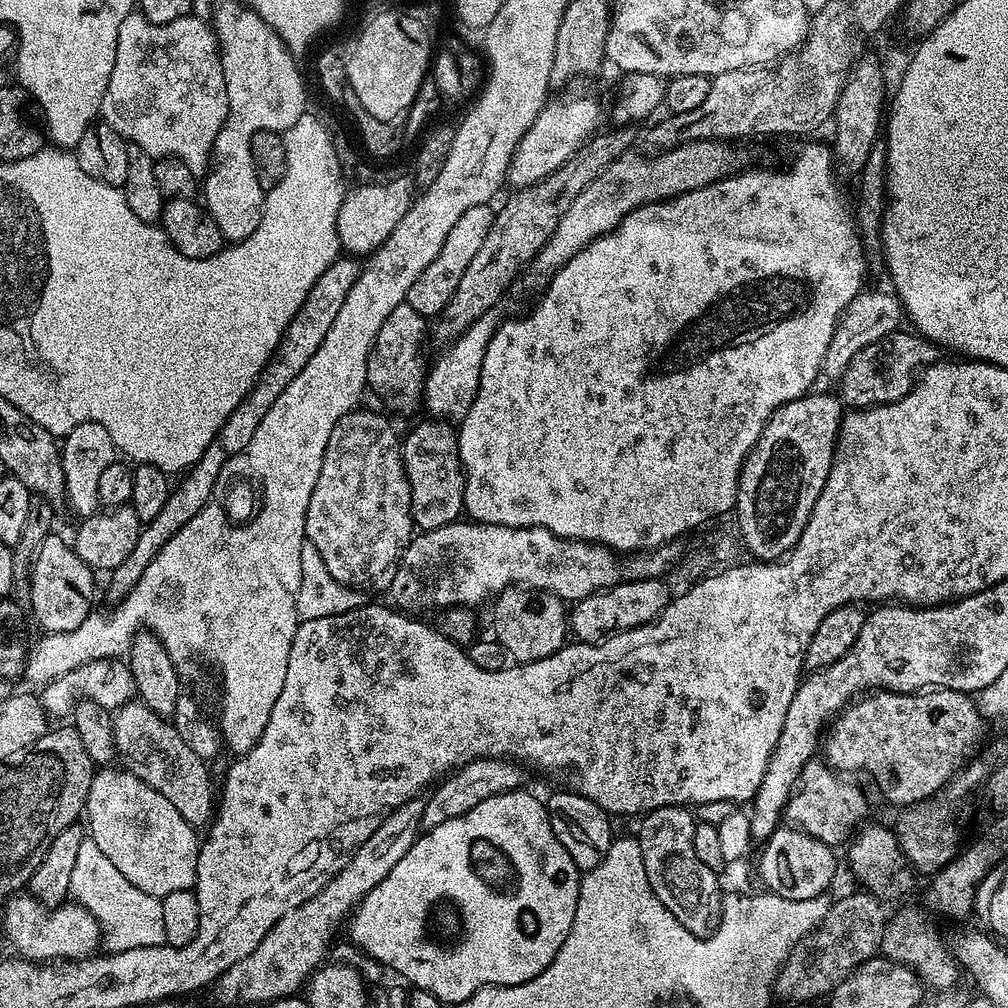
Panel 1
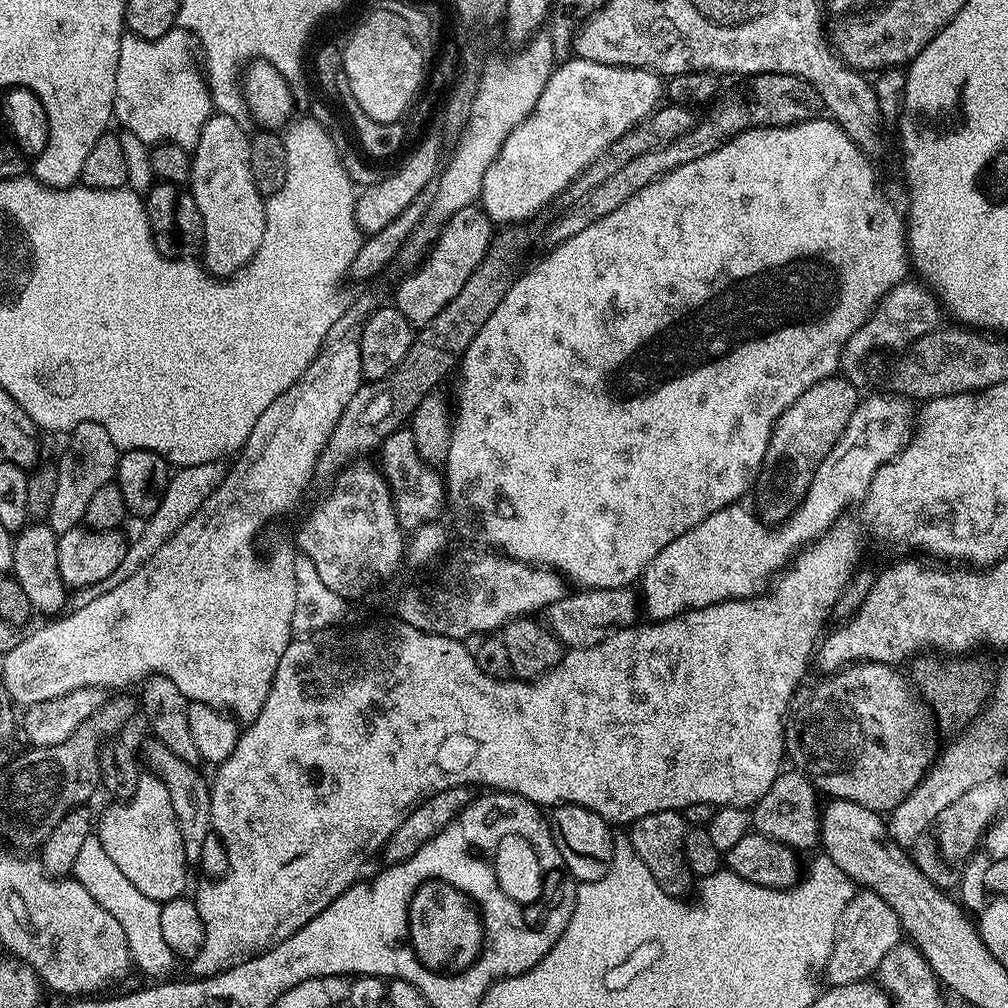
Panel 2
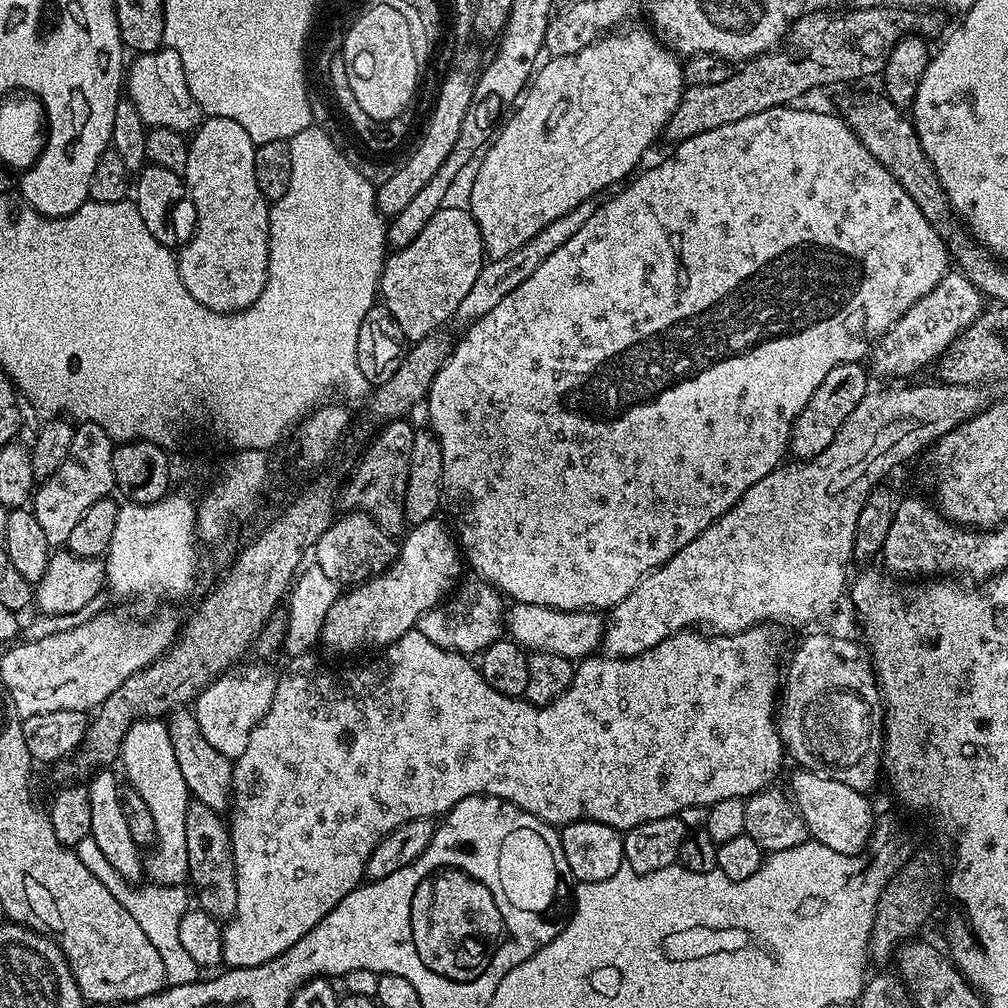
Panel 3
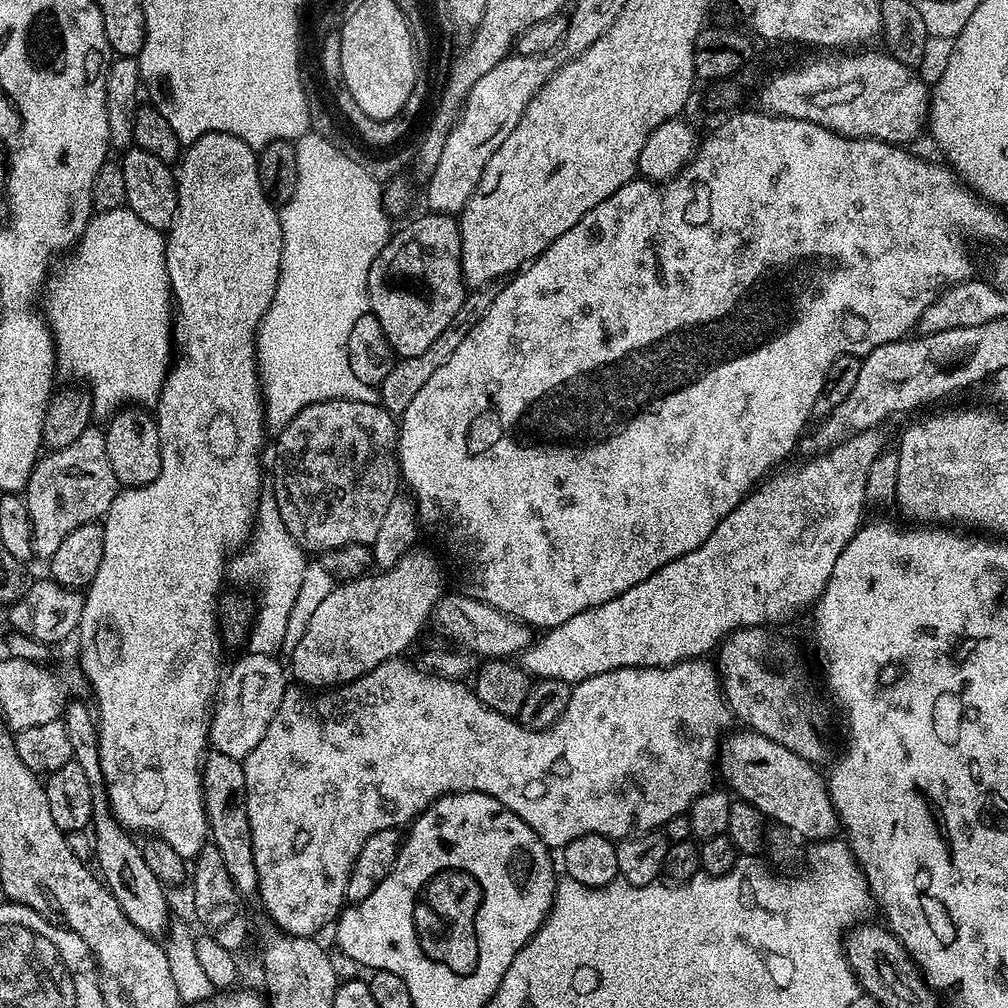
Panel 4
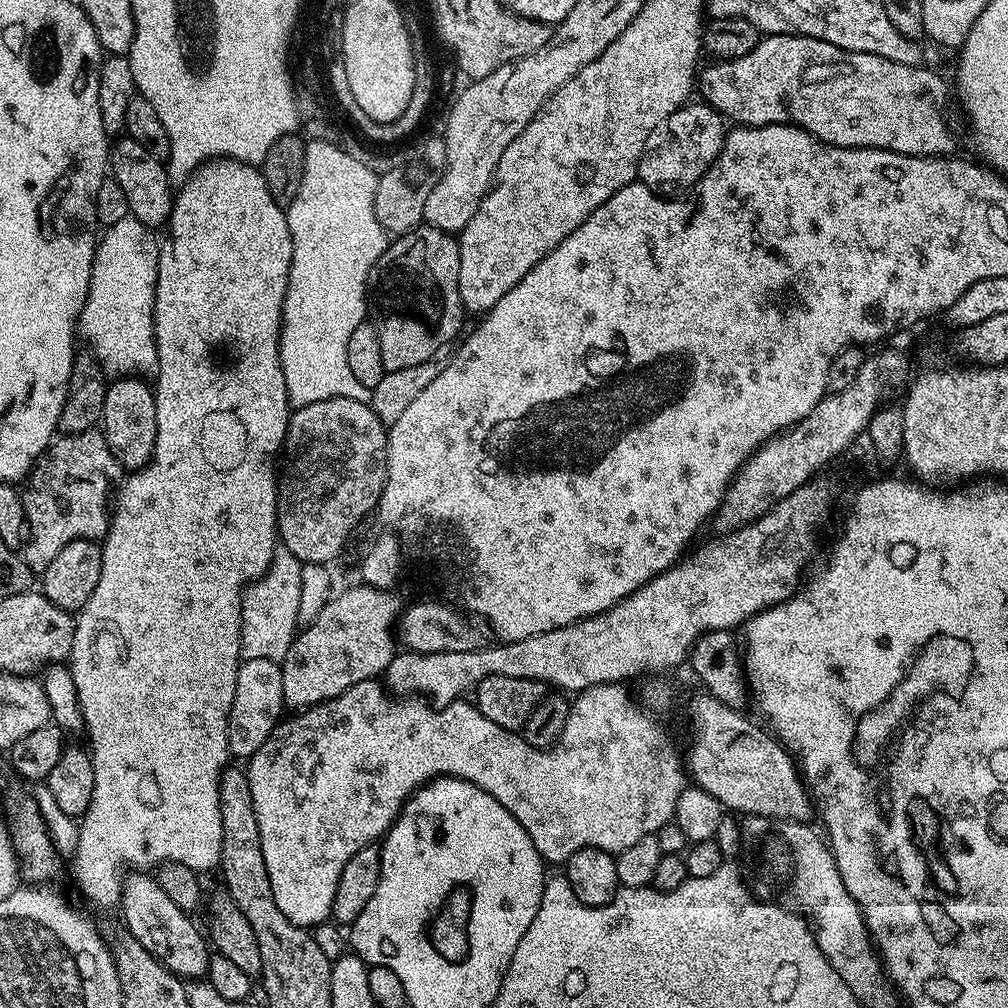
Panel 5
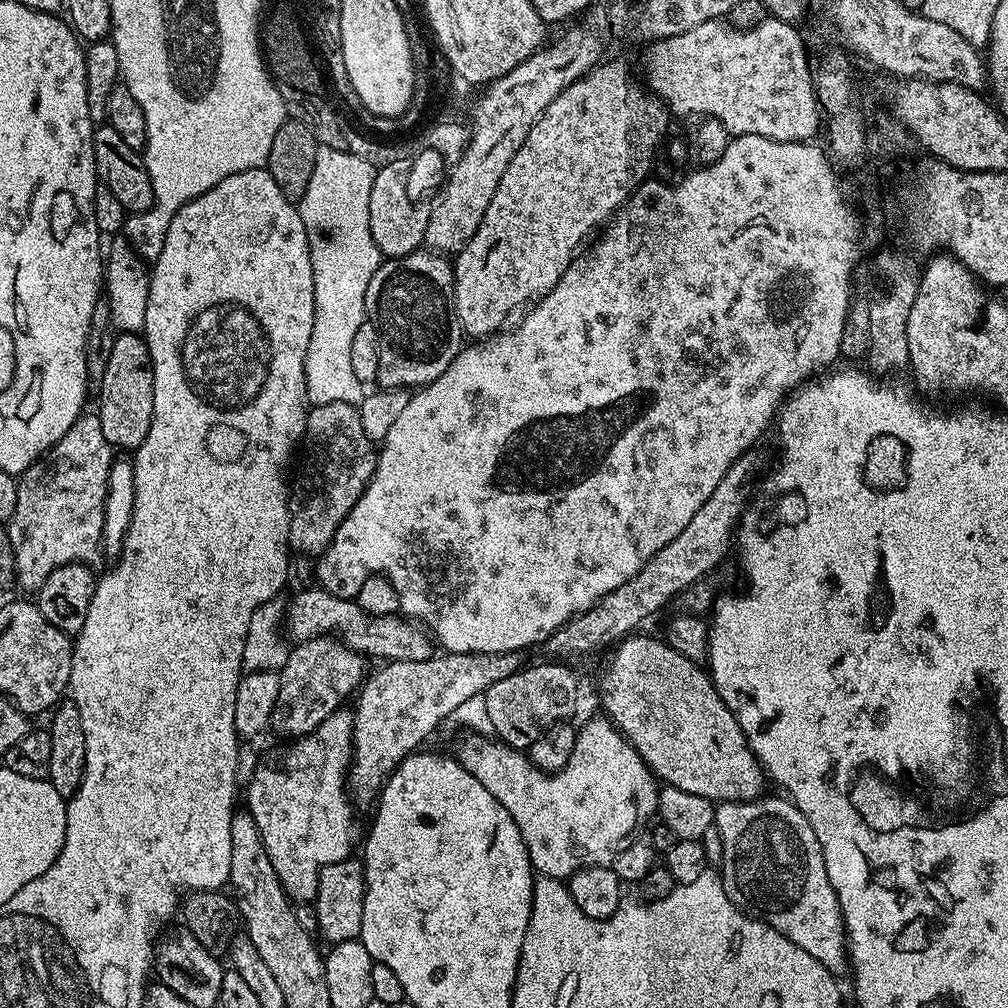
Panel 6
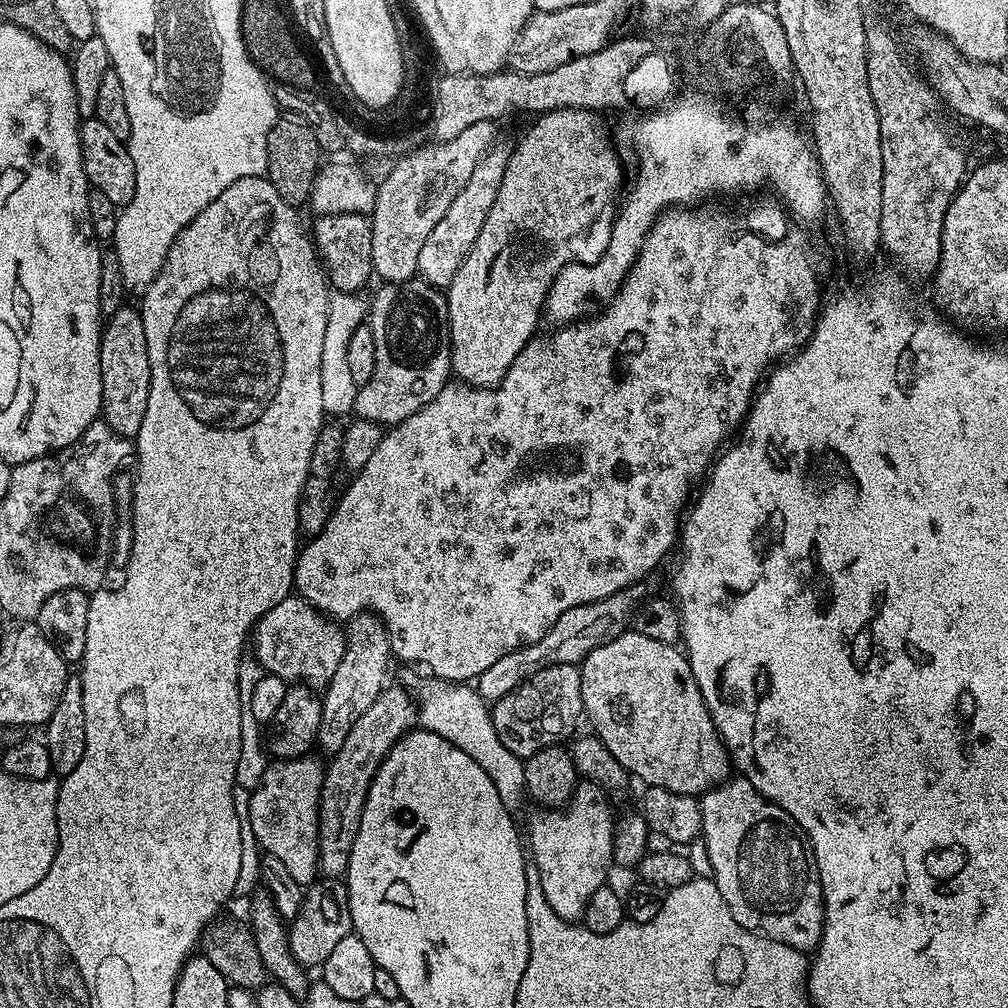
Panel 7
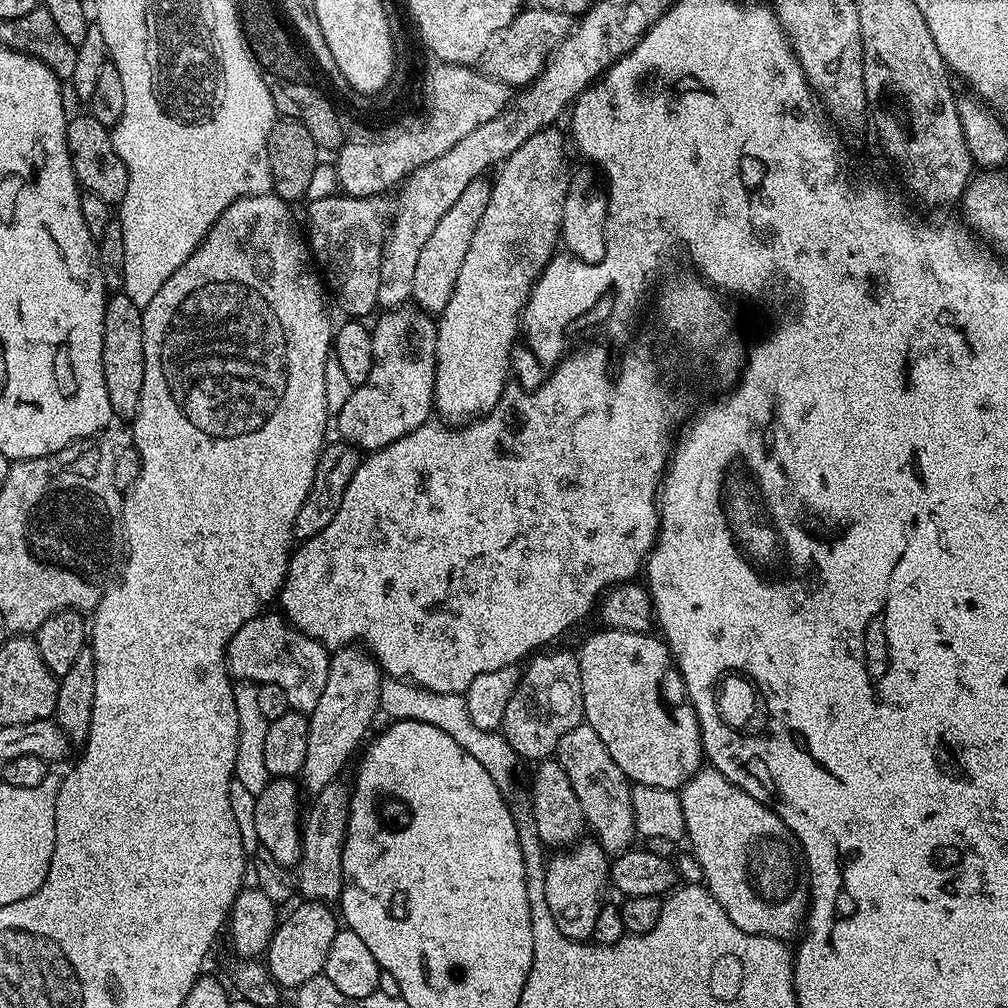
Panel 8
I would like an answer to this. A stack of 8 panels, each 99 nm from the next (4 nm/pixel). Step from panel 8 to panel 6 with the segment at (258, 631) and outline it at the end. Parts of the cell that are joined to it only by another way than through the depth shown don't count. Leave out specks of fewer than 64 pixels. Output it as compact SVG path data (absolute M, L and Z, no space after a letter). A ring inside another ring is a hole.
M319 586L304 588L292 601L286 604L286 632L293 636L293 641L313 640L319 636L333 636L348 648L353 648L365 657L377 656L380 662L393 660L394 662L422 662L429 660L434 654L434 644L429 633L421 625L405 618L403 615L395 616L368 616L356 605L355 599L343 600L340 596L330 594Z

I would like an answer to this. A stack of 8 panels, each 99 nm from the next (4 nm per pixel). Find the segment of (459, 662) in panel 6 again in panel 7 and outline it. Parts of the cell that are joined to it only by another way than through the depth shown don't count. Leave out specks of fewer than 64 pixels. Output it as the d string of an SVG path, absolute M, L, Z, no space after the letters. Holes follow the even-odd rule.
M385 687L378 694L374 706L354 722L354 730L346 737L346 742L327 761L324 781L320 791L320 817L318 818L318 868L325 877L340 878L347 873L350 862L350 850L354 846L354 837L358 835L358 826L362 822L362 810L370 782L380 763L393 746L403 738L417 723L418 708L413 697L404 688Z

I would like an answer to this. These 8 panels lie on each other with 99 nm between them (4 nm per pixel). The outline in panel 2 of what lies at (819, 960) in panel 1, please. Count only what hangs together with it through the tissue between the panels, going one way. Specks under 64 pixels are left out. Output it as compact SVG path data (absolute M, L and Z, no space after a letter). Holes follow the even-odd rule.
M864 890L852 897L844 913L848 932L835 951L835 961L840 961L841 977L848 980L865 980L877 973L886 954L901 943L904 935L903 921L894 909L871 890Z

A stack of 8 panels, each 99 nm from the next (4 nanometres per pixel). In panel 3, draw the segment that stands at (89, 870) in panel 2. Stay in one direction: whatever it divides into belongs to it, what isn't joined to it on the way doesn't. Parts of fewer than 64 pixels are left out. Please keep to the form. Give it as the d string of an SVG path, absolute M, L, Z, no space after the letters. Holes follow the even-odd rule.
M91 838L79 844L78 855L86 870L90 870L90 874L94 874L94 878L98 878L98 882L102 882L102 886L106 886L106 890L110 890L110 894L114 894L114 898L118 898L118 902L122 902L126 910L130 910L134 922L142 926L146 938L150 938L150 946L154 946L154 950L158 950L158 955L162 958L165 981L169 985L195 984L198 979L196 963L182 946L178 935L178 922L182 922L182 914L186 914L190 907L190 901L183 892L183 887L148 882L145 888L136 888L140 886L133 886L129 881L123 880L114 870L114 866L106 862L106 854L98 850L98 842L94 842Z

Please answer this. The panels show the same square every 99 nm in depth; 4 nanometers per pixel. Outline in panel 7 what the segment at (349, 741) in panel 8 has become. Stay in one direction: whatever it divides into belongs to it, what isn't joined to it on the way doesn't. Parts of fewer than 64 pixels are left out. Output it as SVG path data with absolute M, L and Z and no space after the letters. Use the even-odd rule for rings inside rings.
M361 614L346 624L344 633L344 653L342 662L338 662L338 670L332 672L328 687L323 689L320 700L320 729L316 731L319 747L324 747L328 754L333 754L346 742L350 730L354 730L354 722L374 706L378 694L383 692L388 680L388 660L392 656L392 647L388 644L388 631L384 629L384 623L375 614Z

